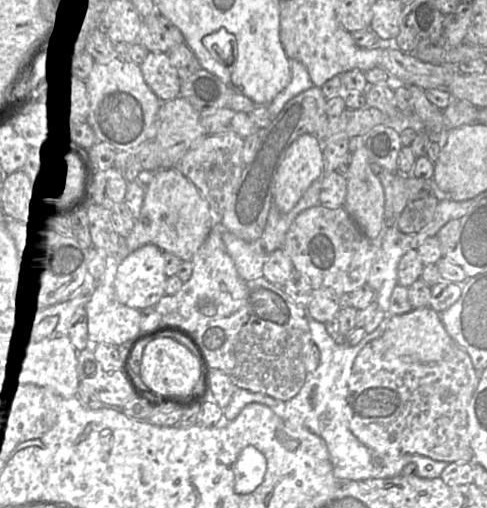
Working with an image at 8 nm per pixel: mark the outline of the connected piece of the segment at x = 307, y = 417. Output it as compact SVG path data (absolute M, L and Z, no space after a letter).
M387 318L370 334L356 345L339 345L328 334L325 324L316 320L309 320L312 342L320 351L320 362L317 369L308 373L306 380L296 396L282 402L262 393L254 393L236 388L228 406L224 409L224 416L228 422L234 420L242 409L250 403L260 403L270 407L292 426L303 426L321 437L328 449L333 465L334 476L338 481L365 480L371 478L392 478L401 474L409 463L418 467L418 476L423 478L437 478L444 468L451 462L434 460L428 456L417 454L382 454L361 443L352 433L348 419L345 416L347 386L352 372L353 363L359 352L371 341L381 337L386 329Z

